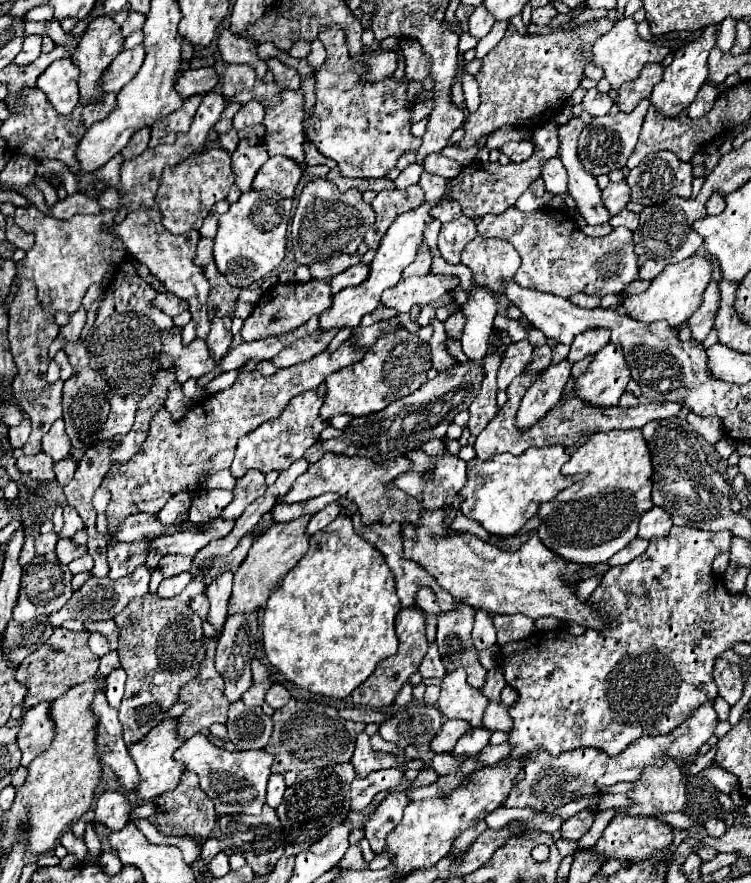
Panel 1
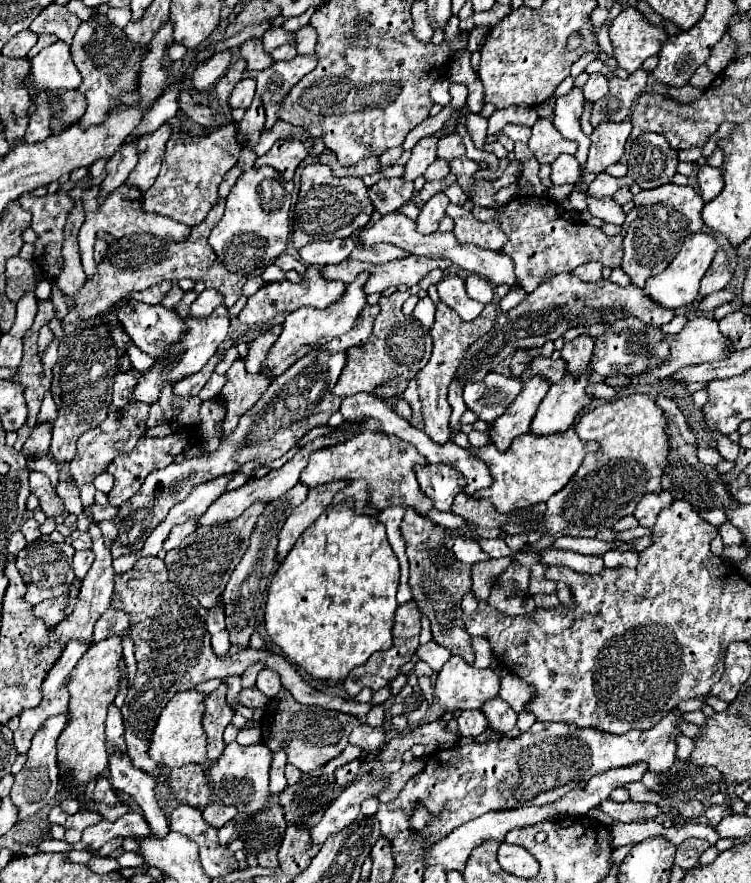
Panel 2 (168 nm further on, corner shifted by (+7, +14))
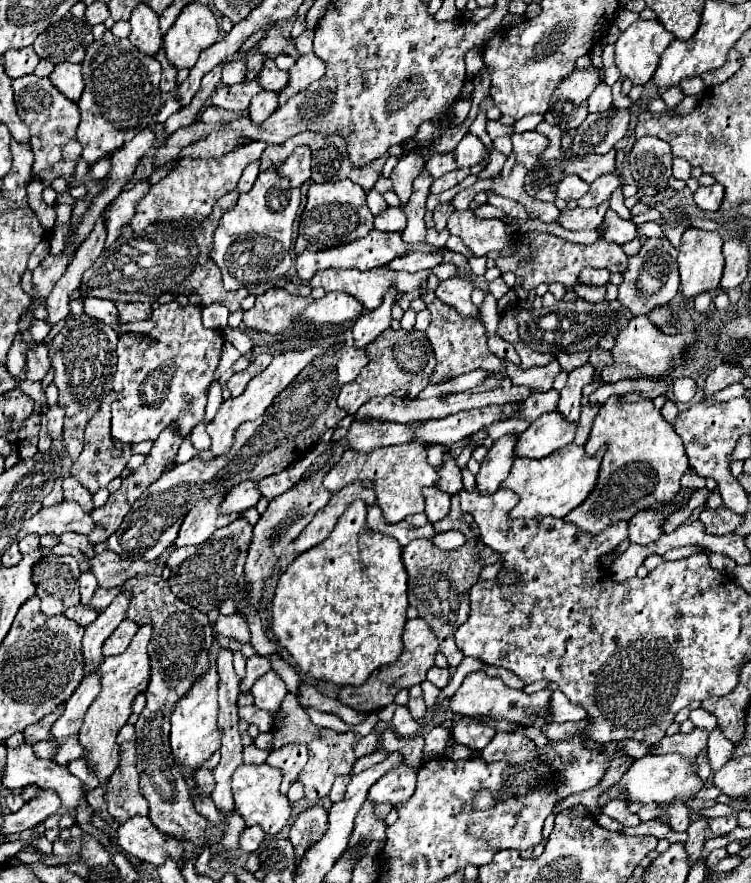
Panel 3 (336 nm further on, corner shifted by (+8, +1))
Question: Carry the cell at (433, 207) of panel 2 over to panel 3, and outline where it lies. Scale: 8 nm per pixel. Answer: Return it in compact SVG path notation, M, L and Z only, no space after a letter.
M449 202L439 204L433 211L433 221L436 223L434 225L434 229L436 231L442 231L442 229L446 229L447 221L449 216L453 213L452 206Z

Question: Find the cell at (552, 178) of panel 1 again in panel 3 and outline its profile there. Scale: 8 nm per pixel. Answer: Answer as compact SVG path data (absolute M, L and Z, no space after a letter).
M566 175L560 185L558 185L558 191L556 195L564 201L570 201L570 199L580 199L584 193L588 191L588 183L584 183L580 177L576 175Z

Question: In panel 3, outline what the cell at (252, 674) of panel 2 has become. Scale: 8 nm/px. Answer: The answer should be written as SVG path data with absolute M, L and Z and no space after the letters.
M262 655L250 657L248 663L246 663L246 677L240 681L240 691L242 691L242 693L250 693L252 685L254 685L264 673L268 673L270 669L272 669L272 667L270 667L270 663L268 663L266 657L262 657Z

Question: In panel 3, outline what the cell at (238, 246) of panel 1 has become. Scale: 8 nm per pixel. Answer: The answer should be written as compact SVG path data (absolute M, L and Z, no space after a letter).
M276 169L262 171L254 187L238 197L234 209L226 211L214 233L214 247L210 257L222 271L224 289L234 291L240 287L254 289L258 285L282 279L292 267L290 243L292 223L300 205L300 189L292 189L290 181L280 177Z

